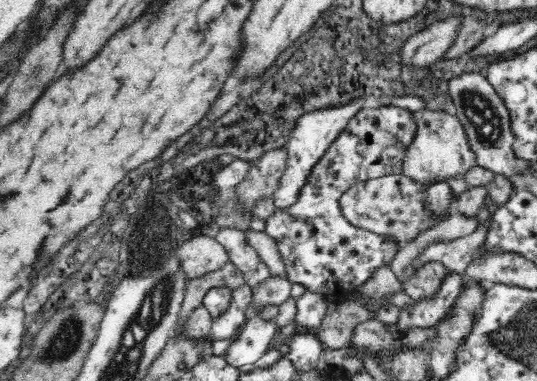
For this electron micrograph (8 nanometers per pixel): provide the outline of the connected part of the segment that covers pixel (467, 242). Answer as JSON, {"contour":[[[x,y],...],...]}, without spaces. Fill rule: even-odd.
{"contour":[[[491,215],[469,236],[429,245],[421,254],[418,254],[412,266],[418,269],[428,262],[440,262],[448,271],[464,275],[475,249],[485,243],[492,220]]]}

